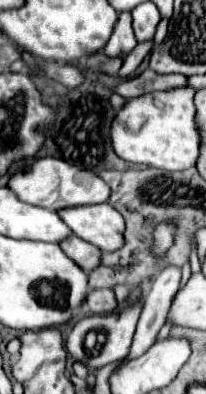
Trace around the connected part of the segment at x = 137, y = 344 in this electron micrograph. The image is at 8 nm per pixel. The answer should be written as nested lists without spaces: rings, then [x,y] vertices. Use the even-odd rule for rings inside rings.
[[[177,266],[163,268],[163,272],[153,280],[149,292],[145,294],[145,306],[127,360],[139,358],[155,342],[159,328],[165,324],[165,316],[169,312],[171,300],[179,290],[179,282],[181,282],[181,268]]]

